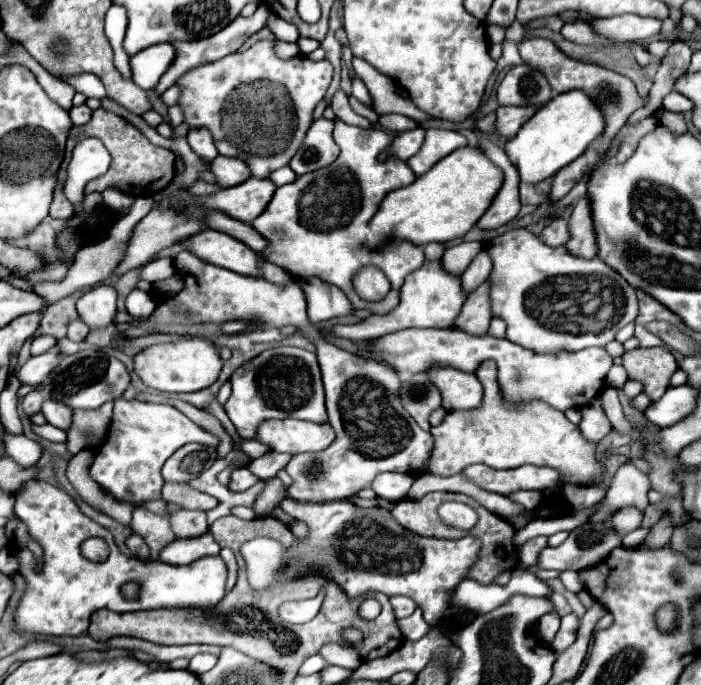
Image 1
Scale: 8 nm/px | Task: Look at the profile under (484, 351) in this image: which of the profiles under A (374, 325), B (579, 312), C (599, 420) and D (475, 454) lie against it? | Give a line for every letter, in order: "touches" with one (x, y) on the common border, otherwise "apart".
A: touches (411, 328)
B: touches (551, 352)
C: touches (590, 401)
D: touches (496, 376)

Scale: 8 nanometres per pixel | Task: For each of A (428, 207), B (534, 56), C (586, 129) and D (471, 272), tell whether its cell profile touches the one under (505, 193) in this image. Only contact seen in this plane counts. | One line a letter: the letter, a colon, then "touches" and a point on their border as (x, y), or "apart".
A: touches (501, 184)
B: apart
C: touches (513, 163)
D: apart

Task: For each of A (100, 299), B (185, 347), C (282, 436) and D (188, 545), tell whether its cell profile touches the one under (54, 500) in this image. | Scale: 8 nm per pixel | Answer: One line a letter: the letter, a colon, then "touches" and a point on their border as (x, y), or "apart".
A: apart
B: apart
C: apart
D: touches (186, 563)

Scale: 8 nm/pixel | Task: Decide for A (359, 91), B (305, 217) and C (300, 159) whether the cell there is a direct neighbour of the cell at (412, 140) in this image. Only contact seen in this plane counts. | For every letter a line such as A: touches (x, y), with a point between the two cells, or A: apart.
A: apart
B: touches (394, 154)
C: apart

